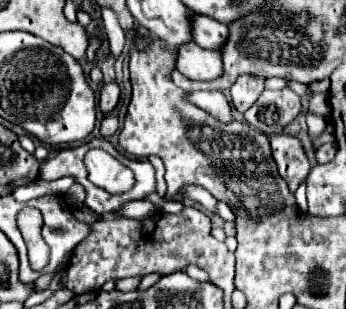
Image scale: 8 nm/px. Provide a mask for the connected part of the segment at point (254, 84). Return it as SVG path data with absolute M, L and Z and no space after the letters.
M243 74L235 80L231 86L231 102L239 112L245 112L251 108L251 104L261 96L265 90L265 80L259 76L249 76Z

